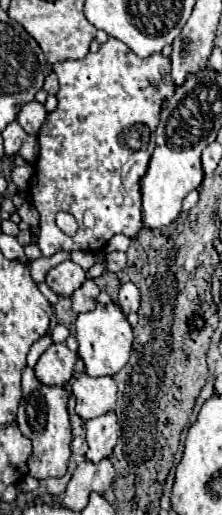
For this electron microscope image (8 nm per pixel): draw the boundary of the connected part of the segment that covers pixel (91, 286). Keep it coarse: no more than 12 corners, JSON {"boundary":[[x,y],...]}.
{"boundary":[[86,280],[72,294],[74,312],[96,308],[100,288]]}

